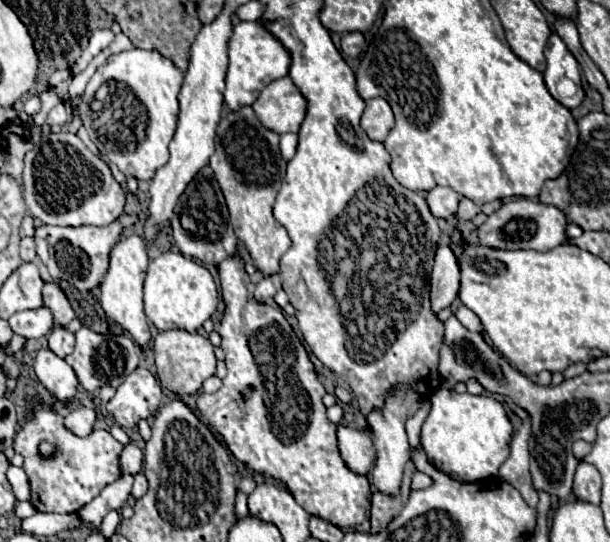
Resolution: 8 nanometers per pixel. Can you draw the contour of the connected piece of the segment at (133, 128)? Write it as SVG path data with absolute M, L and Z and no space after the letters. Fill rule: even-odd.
M132 49L122 51L118 55L108 57L106 65L101 65L90 79L84 95L82 95L82 107L80 117L82 123L92 139L92 143L100 149L104 157L108 157L112 163L118 165L118 169L126 177L136 177L138 181L150 181L158 167L166 165L168 143L174 137L176 121L178 121L178 91L182 85L182 71L174 67L174 63L166 57L162 57L158 51L144 51L144 49ZM106 87L106 97L98 97L100 89Z

